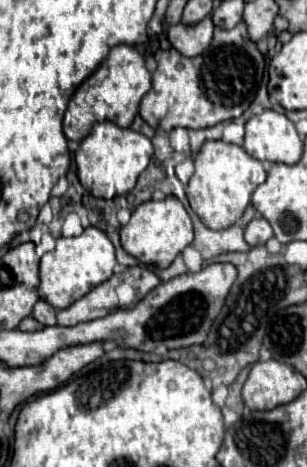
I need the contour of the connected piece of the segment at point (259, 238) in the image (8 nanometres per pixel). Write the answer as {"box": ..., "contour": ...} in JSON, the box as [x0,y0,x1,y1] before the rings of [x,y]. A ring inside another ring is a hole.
{"box":[245,218,273,246],"contour":[[[253,218],[245,226],[245,240],[249,246],[263,246],[273,236],[273,228],[265,218]]]}

